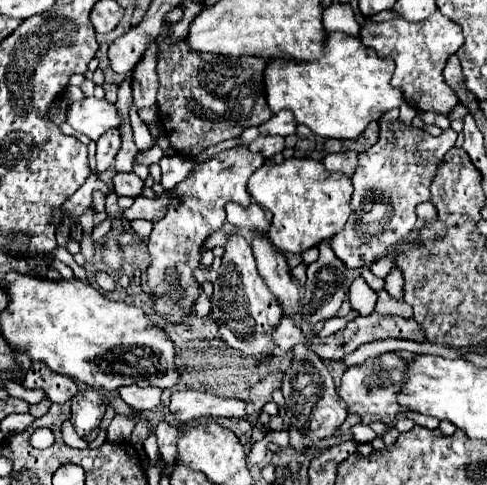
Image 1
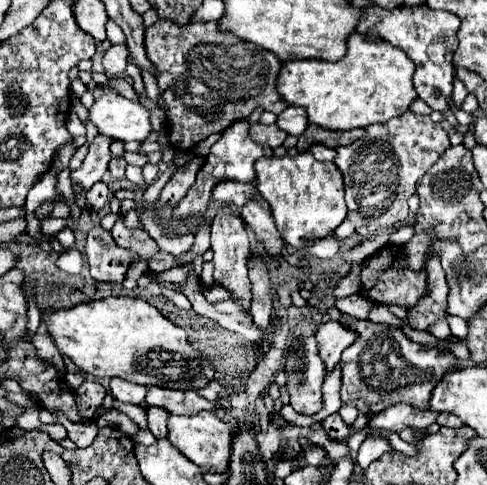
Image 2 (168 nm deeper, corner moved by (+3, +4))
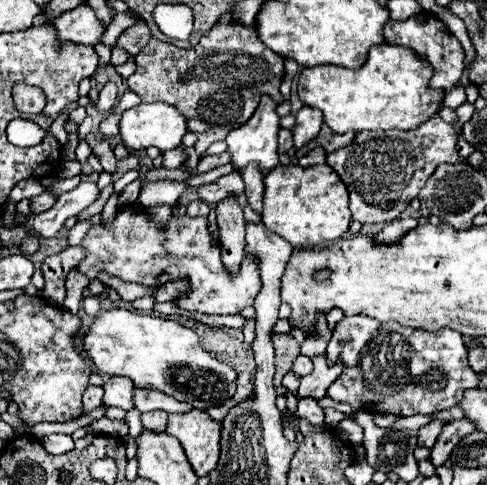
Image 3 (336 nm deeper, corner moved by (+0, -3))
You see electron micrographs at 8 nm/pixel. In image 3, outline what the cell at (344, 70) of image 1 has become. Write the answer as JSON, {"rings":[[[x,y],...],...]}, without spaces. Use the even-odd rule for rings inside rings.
{"rings":[[[377,44],[371,46],[365,64],[357,70],[343,66],[313,66],[299,76],[299,98],[305,106],[323,112],[323,122],[337,134],[349,130],[413,130],[439,112],[443,92],[429,88],[433,68],[415,56],[409,48]]]}

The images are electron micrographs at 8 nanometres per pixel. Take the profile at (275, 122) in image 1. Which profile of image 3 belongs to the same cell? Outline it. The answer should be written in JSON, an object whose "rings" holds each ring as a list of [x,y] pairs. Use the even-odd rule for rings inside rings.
{"rings":[[[303,106],[297,112],[297,122],[293,126],[293,142],[295,142],[295,148],[303,148],[307,142],[311,142],[319,134],[321,124],[323,124],[321,112],[315,110],[315,108]]]}

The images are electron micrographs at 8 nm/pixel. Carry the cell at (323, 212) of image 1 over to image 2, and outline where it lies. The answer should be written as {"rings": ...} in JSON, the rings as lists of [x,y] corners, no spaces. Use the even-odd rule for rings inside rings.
{"rings":[[[300,153],[296,157],[260,159],[254,169],[256,189],[270,203],[276,229],[288,245],[304,249],[308,243],[330,235],[346,219],[342,173],[334,163],[322,163],[310,153]]]}

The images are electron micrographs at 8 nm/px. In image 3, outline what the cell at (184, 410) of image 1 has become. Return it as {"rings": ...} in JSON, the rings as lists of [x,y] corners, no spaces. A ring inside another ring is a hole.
{"rings":[[[135,388],[135,408],[139,408],[141,412],[165,410],[169,414],[185,414],[191,410],[187,402],[179,402],[173,400],[171,396],[163,396],[163,392],[153,392],[143,388]]]}

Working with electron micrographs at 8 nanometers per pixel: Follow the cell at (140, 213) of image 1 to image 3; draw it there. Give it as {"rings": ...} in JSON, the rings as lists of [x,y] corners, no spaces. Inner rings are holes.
{"rings":[[[223,152],[223,154],[217,154],[217,156],[203,156],[203,158],[199,160],[197,168],[195,168],[195,170],[189,170],[189,176],[193,178],[193,176],[203,174],[203,172],[209,172],[209,170],[213,170],[213,168],[217,168],[217,166],[223,166],[223,164],[229,162],[229,158],[231,158],[229,152]]]}

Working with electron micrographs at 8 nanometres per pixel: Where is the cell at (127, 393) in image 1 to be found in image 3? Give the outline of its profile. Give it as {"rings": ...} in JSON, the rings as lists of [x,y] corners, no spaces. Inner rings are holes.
{"rings":[[[109,378],[105,384],[105,396],[103,396],[103,402],[107,406],[117,406],[117,408],[123,408],[123,410],[131,410],[135,404],[133,404],[133,382],[127,380],[127,378]]]}

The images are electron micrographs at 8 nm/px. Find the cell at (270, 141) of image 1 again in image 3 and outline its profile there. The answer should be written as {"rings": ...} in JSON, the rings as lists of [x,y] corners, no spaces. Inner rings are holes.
{"rings":[[[281,128],[279,130],[279,154],[283,154],[283,152],[287,152],[289,148],[293,148],[293,134],[291,134],[291,130],[285,130],[285,128]]]}

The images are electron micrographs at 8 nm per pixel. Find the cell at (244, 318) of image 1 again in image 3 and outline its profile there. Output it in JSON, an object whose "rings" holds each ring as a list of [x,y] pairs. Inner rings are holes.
{"rings":[[[225,198],[217,204],[217,224],[221,240],[221,260],[227,272],[235,274],[245,258],[245,222],[243,210],[235,198]]]}

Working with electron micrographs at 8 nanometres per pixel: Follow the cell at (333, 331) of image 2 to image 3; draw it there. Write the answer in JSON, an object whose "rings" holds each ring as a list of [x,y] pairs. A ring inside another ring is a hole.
{"rings":[[[327,354],[313,356],[313,372],[309,376],[301,378],[299,386],[299,398],[303,396],[315,396],[317,400],[327,396],[327,388],[333,384],[333,380],[339,378],[339,372],[343,372],[343,364],[339,360],[335,364],[327,362]]]}

